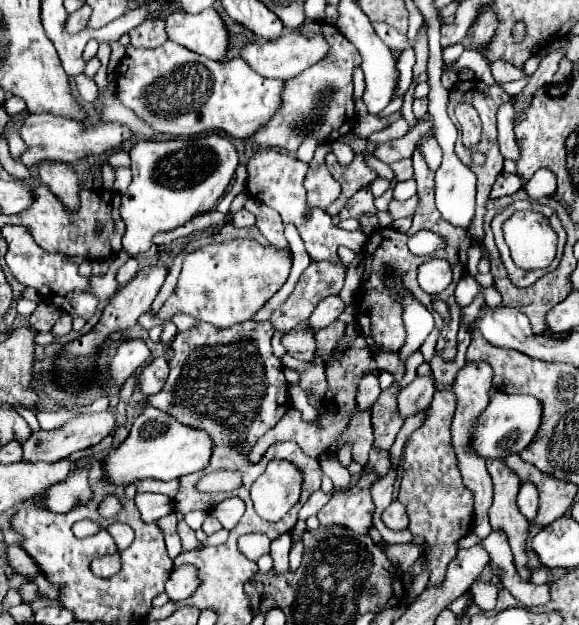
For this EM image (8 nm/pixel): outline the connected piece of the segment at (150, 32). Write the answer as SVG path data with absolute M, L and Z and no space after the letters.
M161 21L157 23L143 23L135 29L129 31L129 37L131 37L131 45L133 47L159 47L161 43L167 41L167 33L165 33L165 27Z

